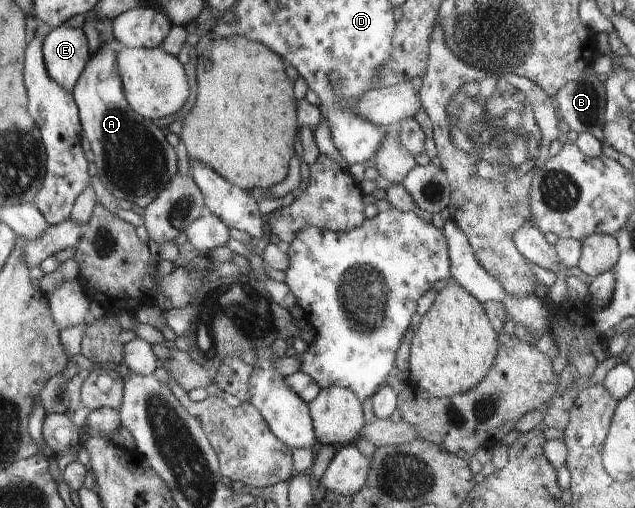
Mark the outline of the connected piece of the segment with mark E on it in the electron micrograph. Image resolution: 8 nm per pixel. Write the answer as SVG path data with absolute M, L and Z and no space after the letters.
M66 23L53 28L44 37L42 54L48 76L70 92L91 57L85 32Z

